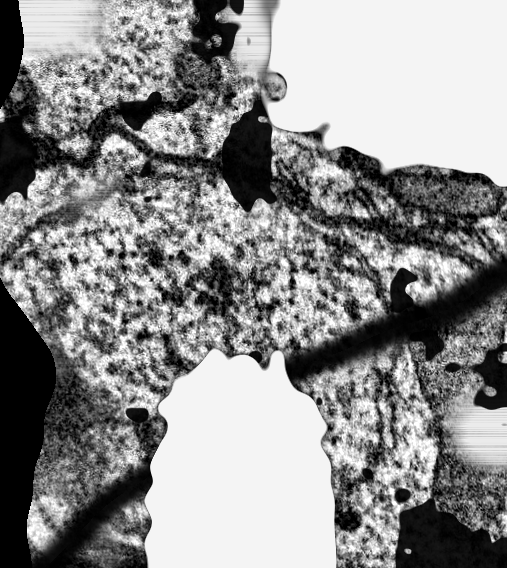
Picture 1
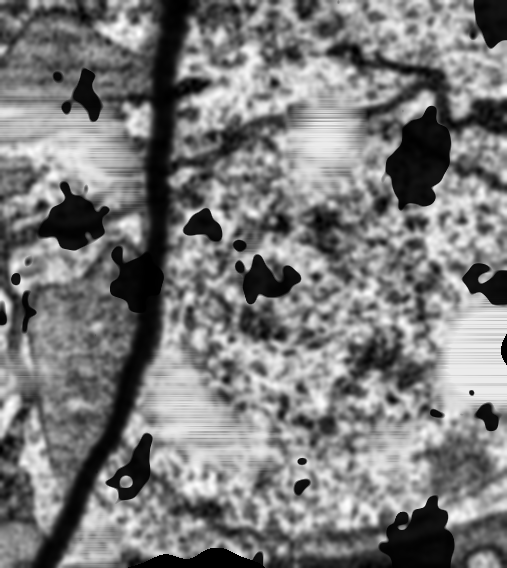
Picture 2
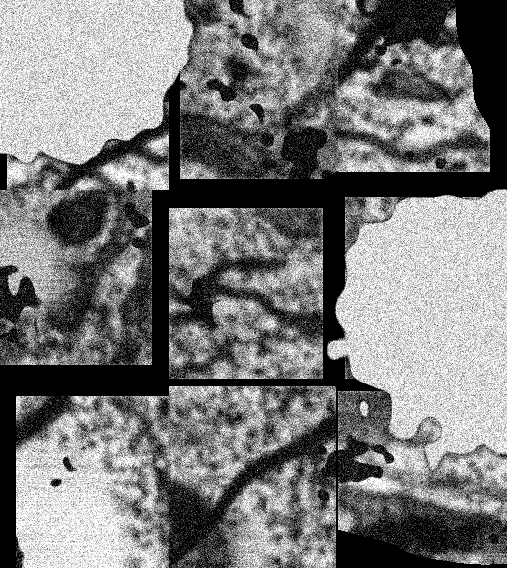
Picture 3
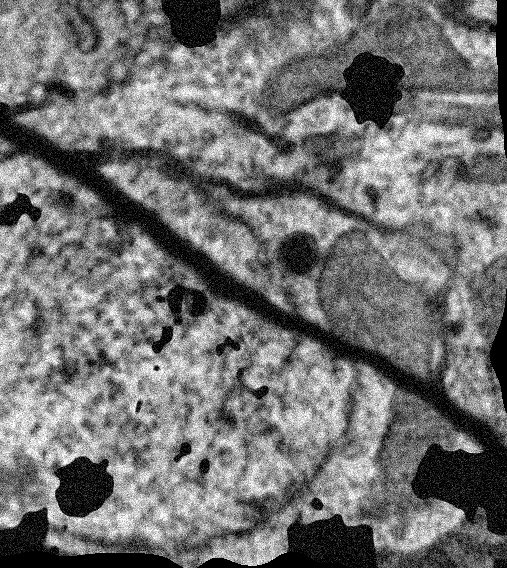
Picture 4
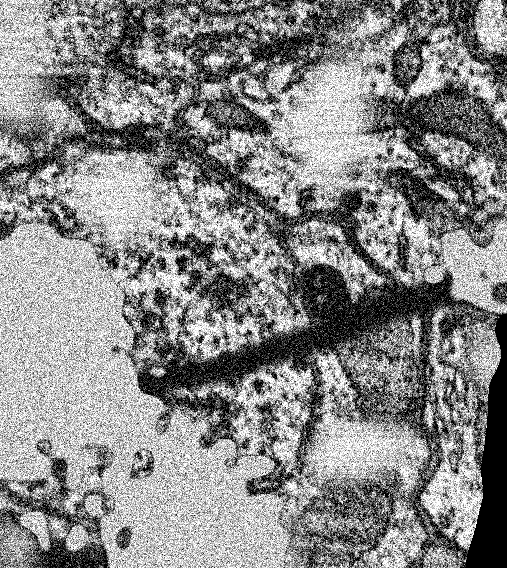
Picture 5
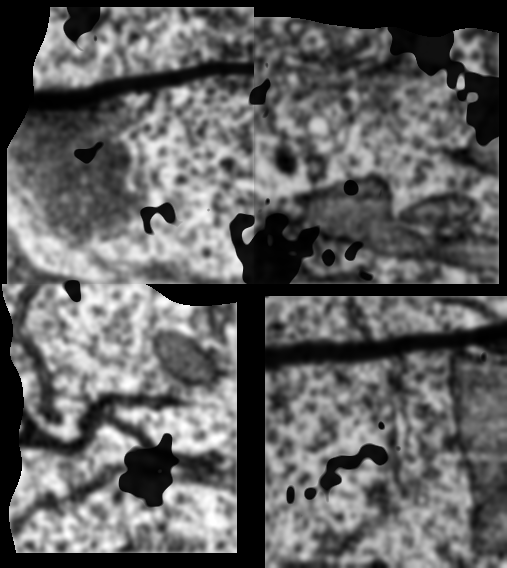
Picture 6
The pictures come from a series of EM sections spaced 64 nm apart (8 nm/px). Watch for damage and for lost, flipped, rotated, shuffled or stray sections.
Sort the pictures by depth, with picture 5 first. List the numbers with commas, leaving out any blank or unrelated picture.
5, 4, 2, 1, 6, 3

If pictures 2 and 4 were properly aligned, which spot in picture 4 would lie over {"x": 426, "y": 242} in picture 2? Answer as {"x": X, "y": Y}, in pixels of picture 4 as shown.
{"x": 26, "y": 248}

